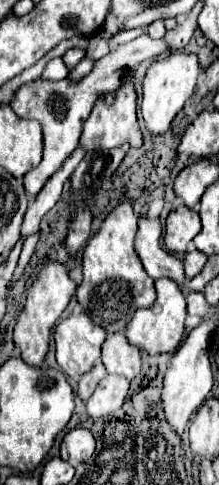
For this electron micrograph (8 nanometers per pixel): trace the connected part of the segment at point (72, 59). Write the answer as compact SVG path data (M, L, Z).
M68 49L68 53L64 53L62 61L64 61L64 65L72 71L72 69L80 63L82 57L84 57L84 49Z

